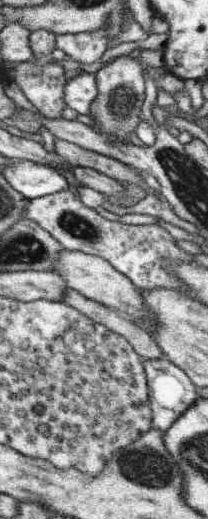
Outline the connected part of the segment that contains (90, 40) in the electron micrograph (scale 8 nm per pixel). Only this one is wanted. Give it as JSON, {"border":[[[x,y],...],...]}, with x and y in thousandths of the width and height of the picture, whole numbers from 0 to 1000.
{"border":[[[514,46],[486,58],[313,69],[260,67],[264,94],[293,96],[327,110],[380,123],[447,123],[471,119],[495,100],[519,92],[519,79],[500,66],[514,64]]]}

